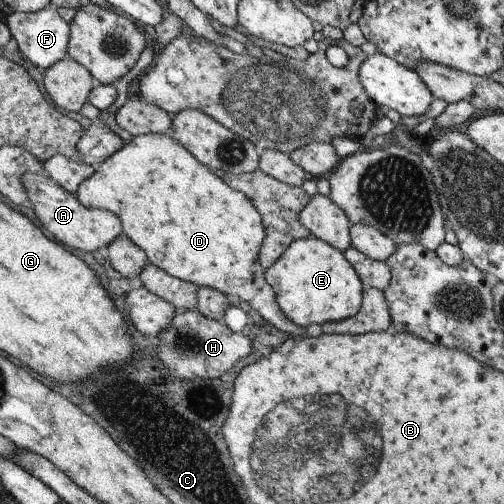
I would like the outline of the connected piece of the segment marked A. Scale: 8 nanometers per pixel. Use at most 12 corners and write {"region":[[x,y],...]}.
{"region":[[45,172],[21,181],[44,230],[94,252],[123,234],[106,209],[86,208]]}

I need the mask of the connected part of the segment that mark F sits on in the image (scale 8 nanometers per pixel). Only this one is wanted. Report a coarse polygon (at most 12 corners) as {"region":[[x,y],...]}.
{"region":[[49,5],[4,17],[20,53],[47,69],[68,56],[70,25]]}

